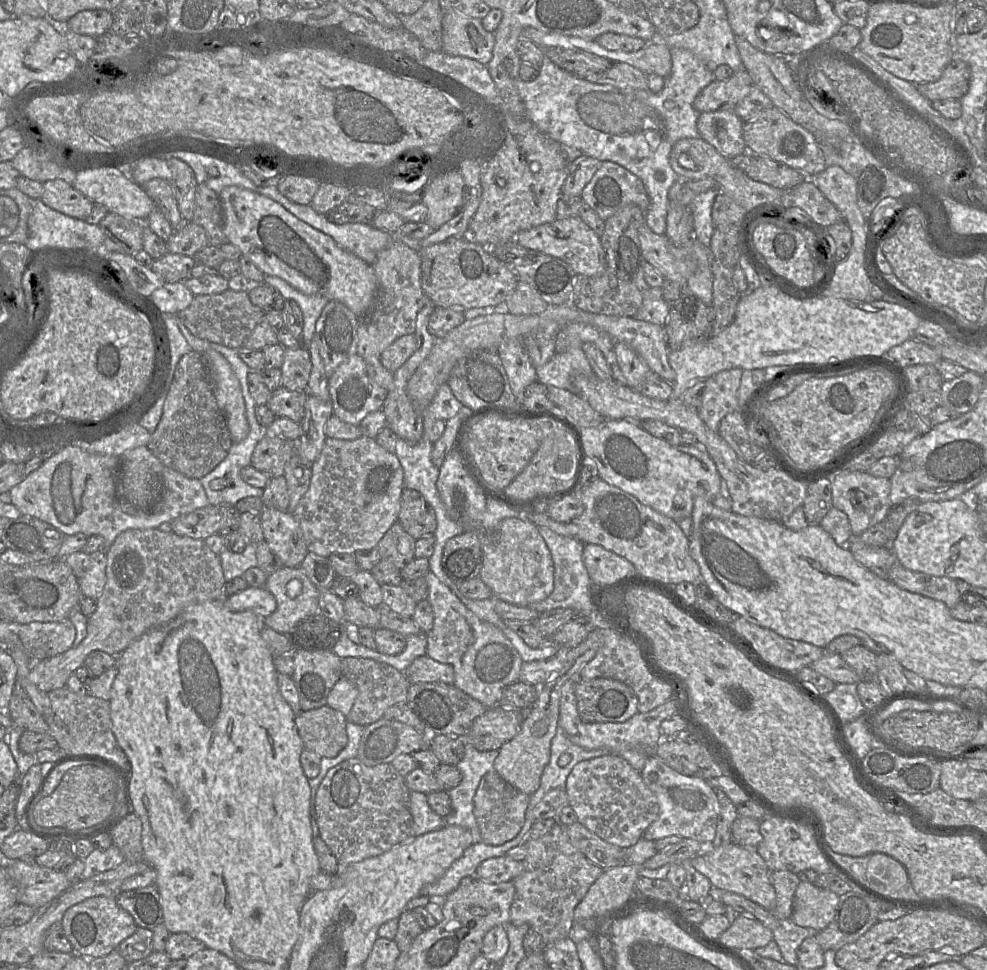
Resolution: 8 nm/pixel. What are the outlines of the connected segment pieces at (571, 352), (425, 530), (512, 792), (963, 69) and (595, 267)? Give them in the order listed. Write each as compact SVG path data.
M570 348L565 352L555 353L545 365L536 367L537 379L544 385L575 393L574 376L595 375L582 348Z
M407 488L401 494L398 522L415 540L434 535L437 528L433 508L420 492Z
M492 770L481 778L474 796L474 816L482 842L500 846L514 839L521 831L526 817L530 796L517 790Z
M955 56L954 59L945 68L942 76L936 82L918 84L919 92L931 102L945 99L961 99L969 89L971 76L971 68L960 57Z
M556 218L553 222L521 230L516 233L515 242L534 252L541 252L556 257L567 263L576 274L596 277L606 270L605 252L600 237L580 218Z

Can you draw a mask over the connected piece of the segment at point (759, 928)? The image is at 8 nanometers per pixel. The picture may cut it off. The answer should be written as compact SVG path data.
M738 914L731 926L716 939L728 946L753 952L773 939L773 931L755 918Z

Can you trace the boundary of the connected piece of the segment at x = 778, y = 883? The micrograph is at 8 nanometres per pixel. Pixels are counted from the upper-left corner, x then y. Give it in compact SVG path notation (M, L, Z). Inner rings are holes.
M776 870L771 873L771 882L775 889L776 905L770 912L779 920L787 919L792 915L794 894L801 880L793 872Z

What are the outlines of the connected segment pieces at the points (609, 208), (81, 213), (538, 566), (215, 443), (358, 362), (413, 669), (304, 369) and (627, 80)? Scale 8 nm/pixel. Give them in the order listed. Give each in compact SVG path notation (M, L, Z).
M611 161L600 163L581 198L584 206L593 209L604 221L629 204L637 205L643 213L650 204L641 179Z
M61 178L43 183L41 200L48 207L80 220L85 220L94 207L89 198Z
M506 518L494 532L487 534L481 527L482 581L492 590L493 597L518 607L543 601L554 589L554 565L550 551L538 527L528 519Z
M190 350L175 368L161 419L147 447L165 467L188 478L200 479L225 459L232 443L226 417L209 382L203 355Z
M357 353L335 369L328 378L328 390L333 413L342 421L358 426L367 414L382 409L388 393L368 376L365 362Z
M426 655L416 658L404 674L411 684L429 682L453 684L455 679L451 665L439 663Z
M308 347L285 348L280 367L281 386L290 391L306 391L311 373L311 358Z
M623 62L613 63L610 68L603 72L576 76L596 84L639 90L649 89L645 73L636 67Z

